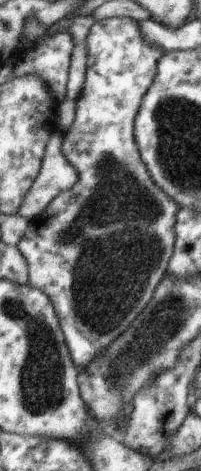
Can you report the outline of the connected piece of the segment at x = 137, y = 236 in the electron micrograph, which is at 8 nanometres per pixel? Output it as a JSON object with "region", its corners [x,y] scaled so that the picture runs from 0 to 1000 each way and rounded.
{"region":[[[557,34],[483,42],[448,62],[433,83],[433,146],[423,157],[423,172],[413,189],[383,208],[373,229],[373,253],[348,265],[348,272],[313,285],[313,299],[303,306],[308,327],[328,340],[378,359],[388,378],[353,401],[308,406],[249,435],[239,435],[219,450],[179,456],[144,469],[129,488],[114,493],[104,507],[90,512],[85,527],[129,550],[144,569],[144,605],[174,614],[199,614],[259,639],[274,665],[294,675],[294,690],[308,699],[328,735],[348,745],[363,771],[393,781],[393,790],[418,794],[418,783],[507,747],[522,745],[552,728],[622,703],[677,673],[726,654],[746,641],[771,611],[801,601],[821,586],[836,554],[856,539],[856,518],[866,514],[866,459],[886,450],[886,437],[826,420],[826,412],[756,386],[751,369],[736,355],[706,340],[687,308],[672,304],[667,261],[677,244],[687,242],[701,212],[716,200],[731,197],[736,187],[766,170],[786,125],[806,119],[806,102],[776,96],[741,96],[701,68],[682,47],[617,34]]]}

